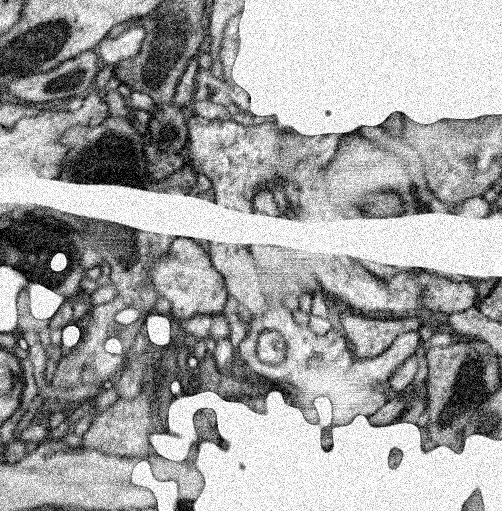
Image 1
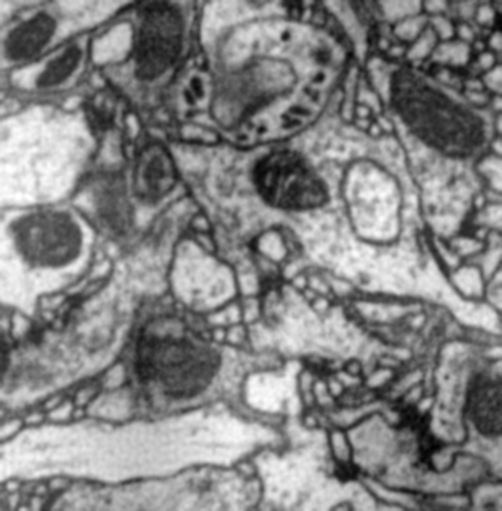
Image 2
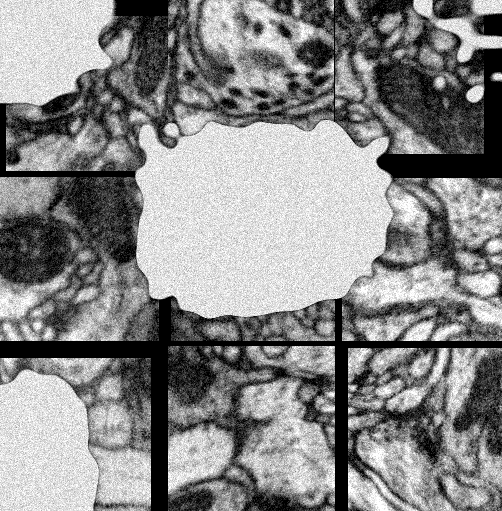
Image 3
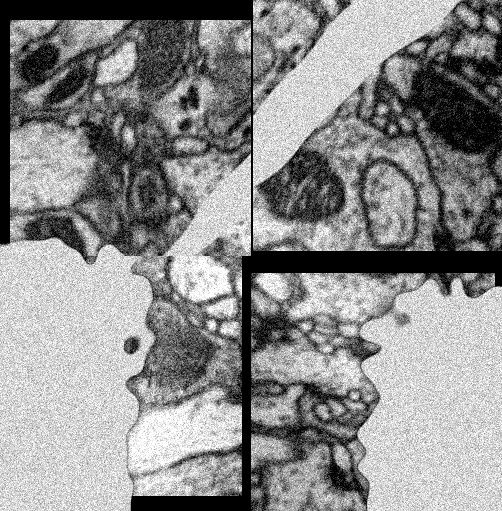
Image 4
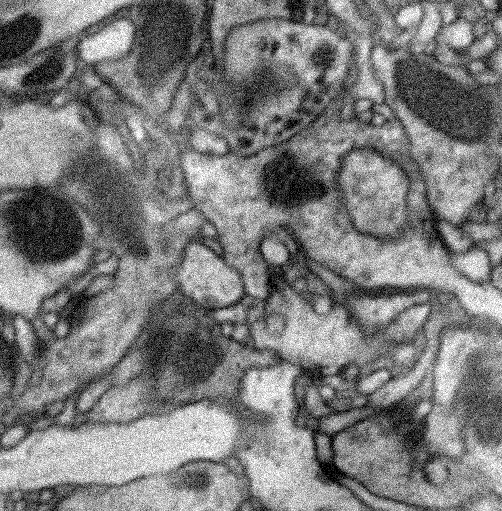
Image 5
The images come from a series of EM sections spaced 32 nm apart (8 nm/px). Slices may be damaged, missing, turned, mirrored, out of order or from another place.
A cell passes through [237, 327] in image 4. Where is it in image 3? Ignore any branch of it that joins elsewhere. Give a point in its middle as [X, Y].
[232, 355]

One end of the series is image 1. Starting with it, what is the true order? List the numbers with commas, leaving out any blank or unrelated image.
1, 3, 5, 2, 4

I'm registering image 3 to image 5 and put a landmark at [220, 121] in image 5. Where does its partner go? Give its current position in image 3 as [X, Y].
[202, 79]

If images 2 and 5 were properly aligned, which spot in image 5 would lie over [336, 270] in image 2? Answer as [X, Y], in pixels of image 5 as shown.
[338, 268]

